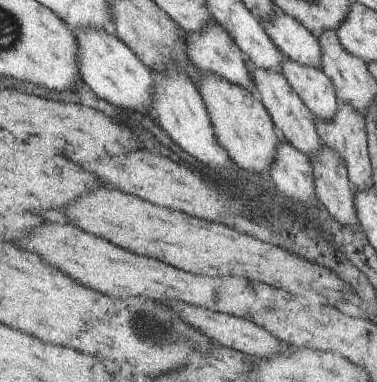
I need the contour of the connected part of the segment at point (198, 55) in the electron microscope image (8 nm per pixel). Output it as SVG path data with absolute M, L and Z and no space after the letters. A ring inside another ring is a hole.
M212 19L204 31L192 35L186 34L186 36L187 49L194 65L204 73L213 73L228 80L231 84L241 85L243 88L256 92L247 56L238 47L237 42L229 36L229 32L216 20Z

